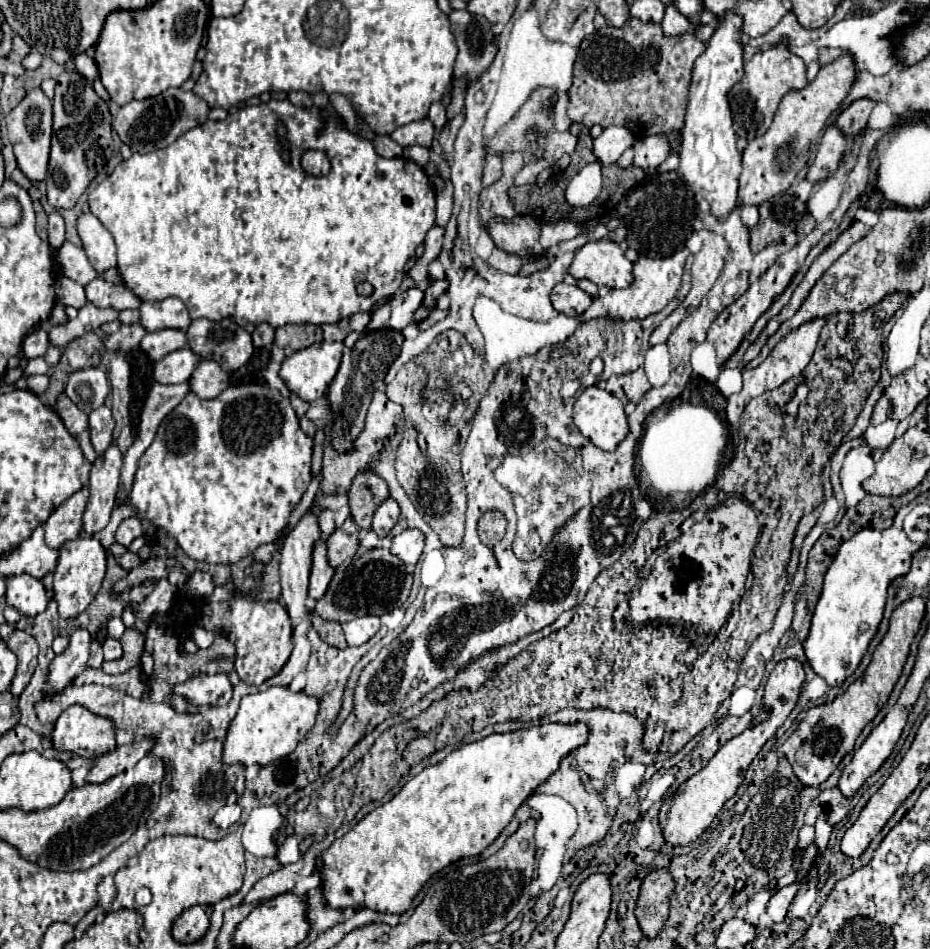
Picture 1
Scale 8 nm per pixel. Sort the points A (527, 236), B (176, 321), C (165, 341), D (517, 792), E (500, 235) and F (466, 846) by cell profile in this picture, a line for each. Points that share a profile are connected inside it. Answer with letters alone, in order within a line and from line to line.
A E
B
C
D F

